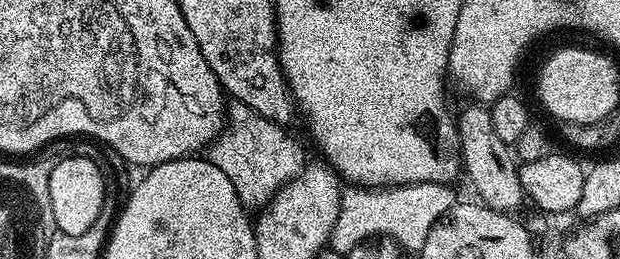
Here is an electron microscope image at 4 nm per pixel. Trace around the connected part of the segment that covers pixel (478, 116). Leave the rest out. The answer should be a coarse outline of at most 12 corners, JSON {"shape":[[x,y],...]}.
{"shape":[[482,104],[457,111],[465,177],[477,201],[518,212],[527,201],[511,143]]}

